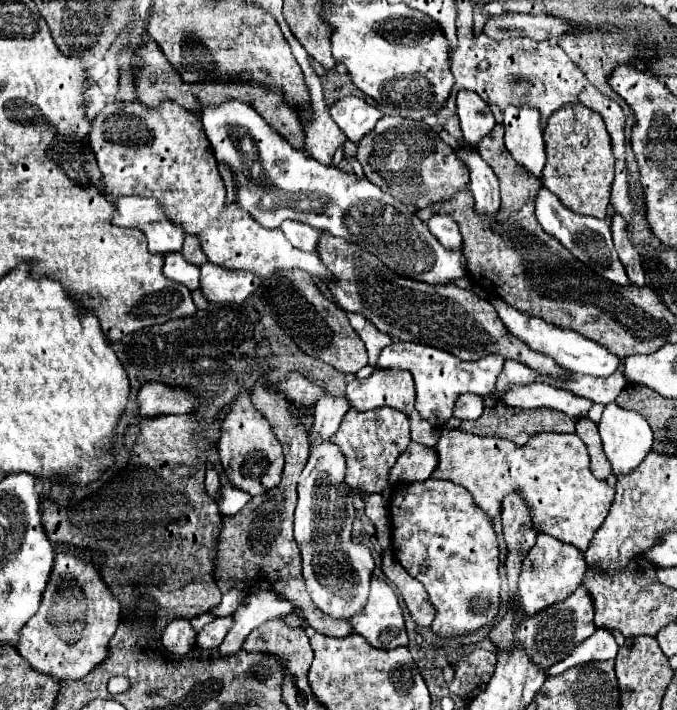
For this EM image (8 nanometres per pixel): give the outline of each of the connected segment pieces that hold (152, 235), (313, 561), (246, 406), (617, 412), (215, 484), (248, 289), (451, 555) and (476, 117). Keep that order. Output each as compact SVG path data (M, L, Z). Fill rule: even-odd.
M118 198L118 214L114 216L114 224L142 230L152 254L180 252L182 240L186 236L186 230L182 230L182 226L174 226L170 218L166 218L166 212L156 198Z
M326 394L316 402L310 458L298 480L298 506L294 516L294 538L300 548L306 590L322 614L346 622L364 610L374 570L370 548L352 542L352 522L356 518L356 506L352 502L354 490L344 482L346 460L338 446L330 442L348 410L350 404L344 394Z
M240 390L240 394L230 404L230 414L222 420L220 440L218 440L218 456L220 464L232 482L232 486L242 488L244 492L258 496L272 486L278 486L284 470L284 454L282 444L274 438L274 430L270 430L270 422L258 414L254 404L250 402L250 392Z
M615 402L609 403L604 408L598 430L600 430L606 458L610 460L614 474L626 474L632 468L636 468L652 448L652 430L648 422L637 412L624 410Z
M208 470L206 472L206 492L210 494L210 496L214 496L216 500L220 500L222 498L222 484L220 484L220 478L218 478L218 474L216 474L216 470Z
M204 264L200 274L200 288L204 296L212 302L242 302L256 288L260 288L262 278L238 270L222 270L222 266Z
M434 478L396 488L390 520L394 558L424 584L436 608L432 630L440 636L458 636L490 624L500 606L498 540L492 520L474 504L468 490Z
M460 90L456 94L456 106L458 106L458 118L464 132L464 140L478 140L484 138L486 132L490 132L490 104L486 104L476 92Z

